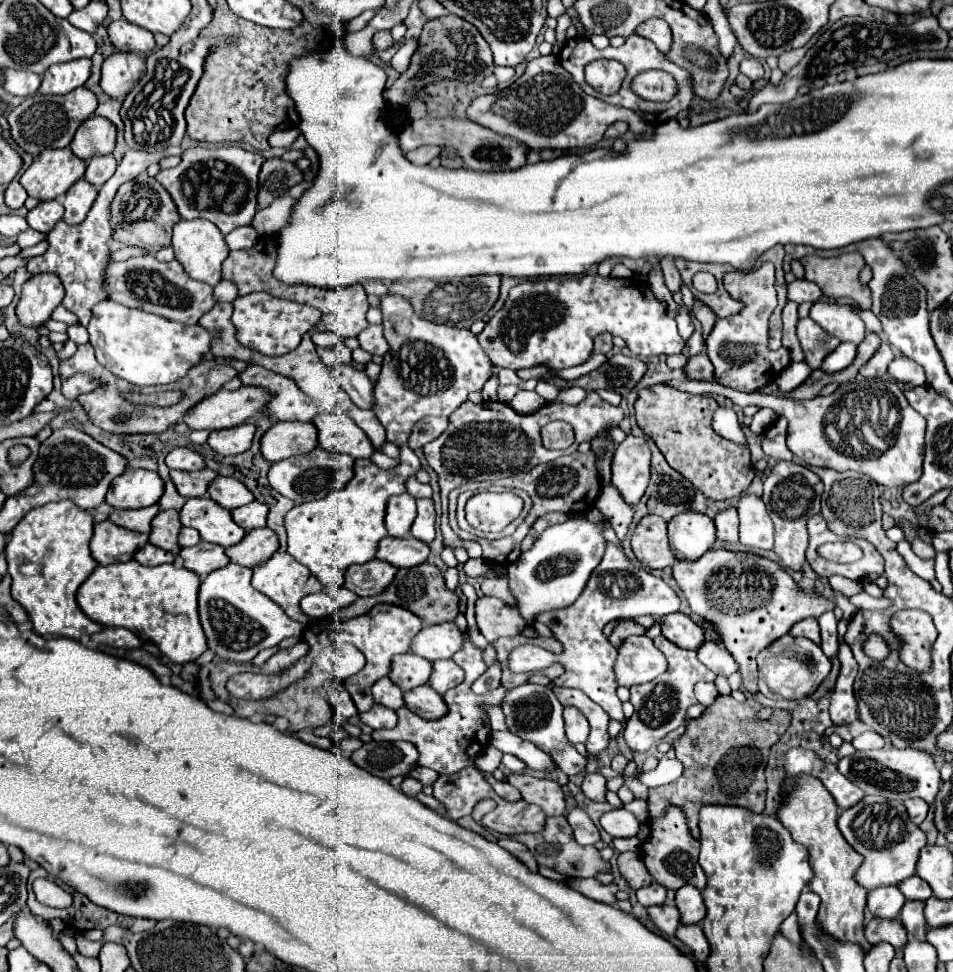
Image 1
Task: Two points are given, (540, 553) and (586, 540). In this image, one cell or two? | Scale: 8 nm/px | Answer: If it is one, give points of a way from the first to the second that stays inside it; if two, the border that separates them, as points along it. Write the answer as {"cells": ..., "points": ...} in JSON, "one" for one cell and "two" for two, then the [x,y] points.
{"cells":"one","points":[[565,545]]}

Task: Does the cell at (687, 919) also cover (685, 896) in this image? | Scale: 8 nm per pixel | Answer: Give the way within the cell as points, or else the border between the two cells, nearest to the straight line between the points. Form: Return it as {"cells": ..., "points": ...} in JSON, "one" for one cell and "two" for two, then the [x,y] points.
{"cells":"one","points":[[692,904]]}

